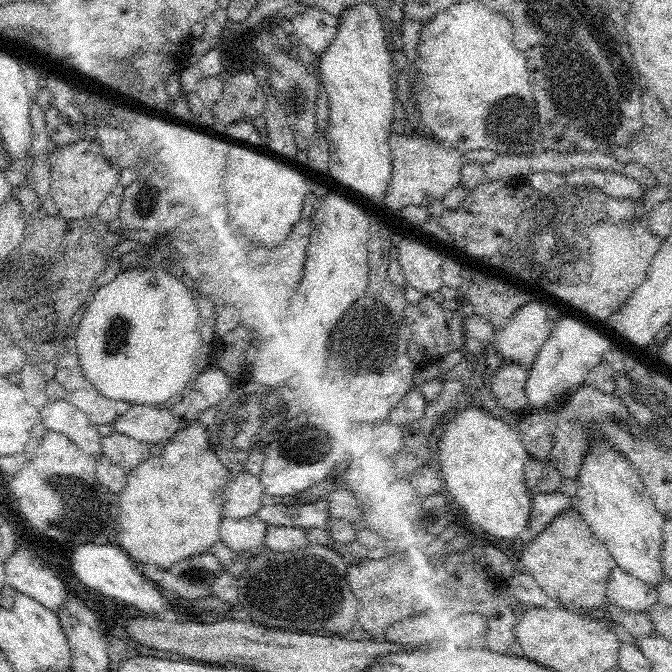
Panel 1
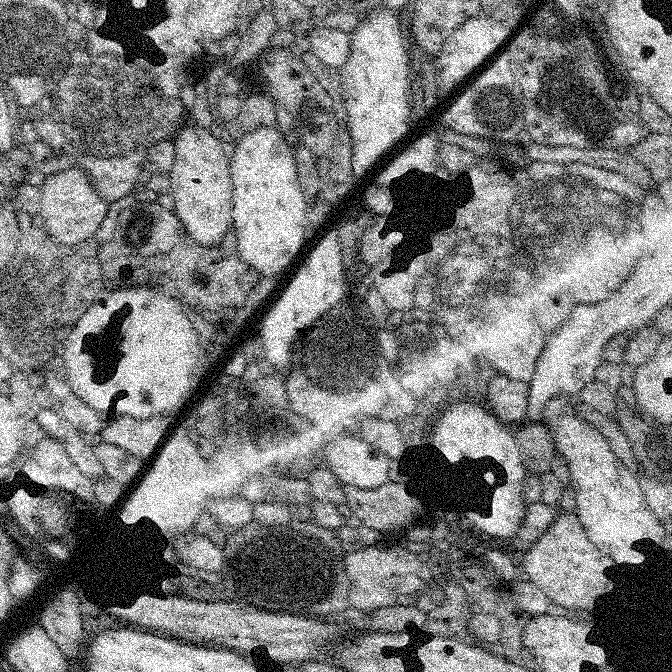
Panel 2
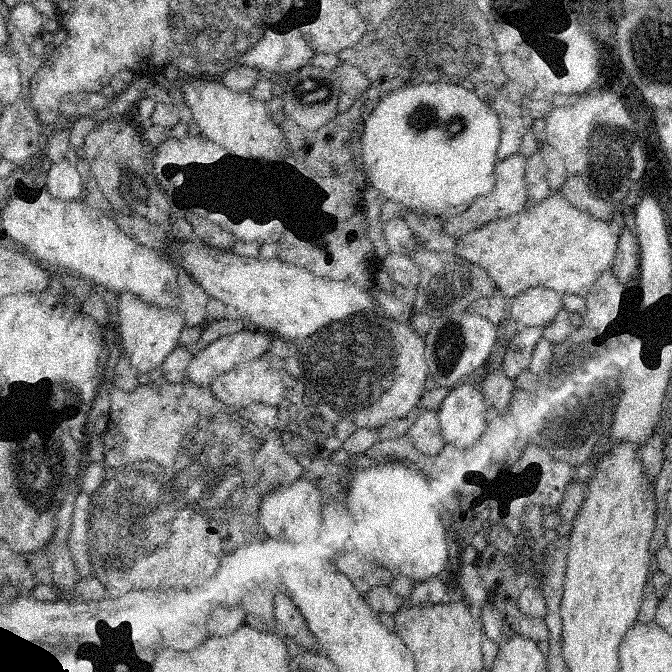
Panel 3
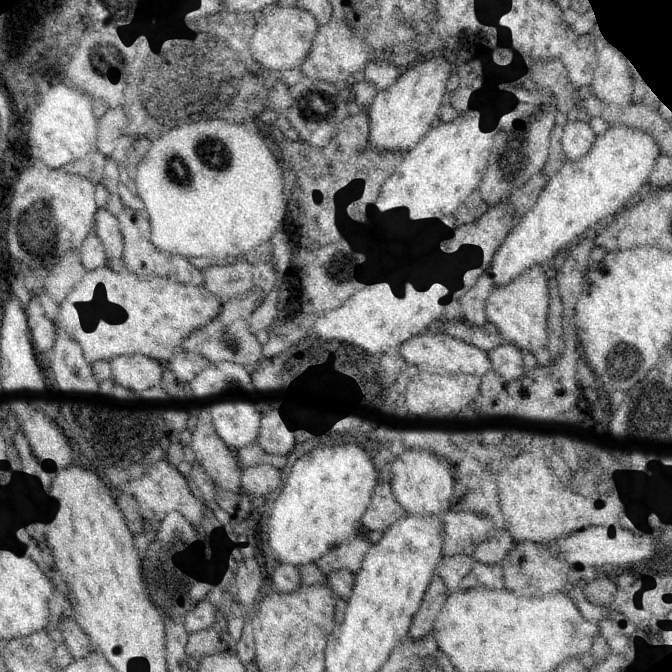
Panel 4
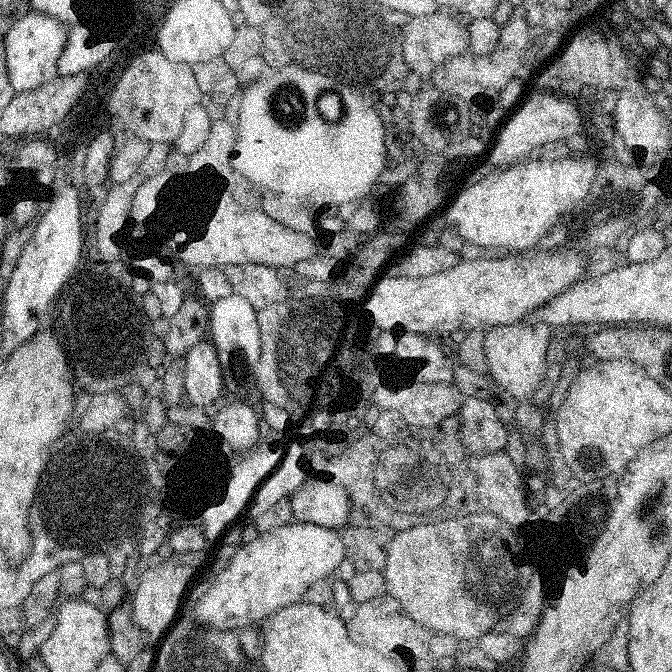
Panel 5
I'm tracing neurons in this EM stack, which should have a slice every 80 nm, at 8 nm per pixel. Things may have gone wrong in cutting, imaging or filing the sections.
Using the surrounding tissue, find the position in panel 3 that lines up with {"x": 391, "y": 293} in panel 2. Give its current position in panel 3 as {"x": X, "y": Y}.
{"x": 274, "y": 384}

